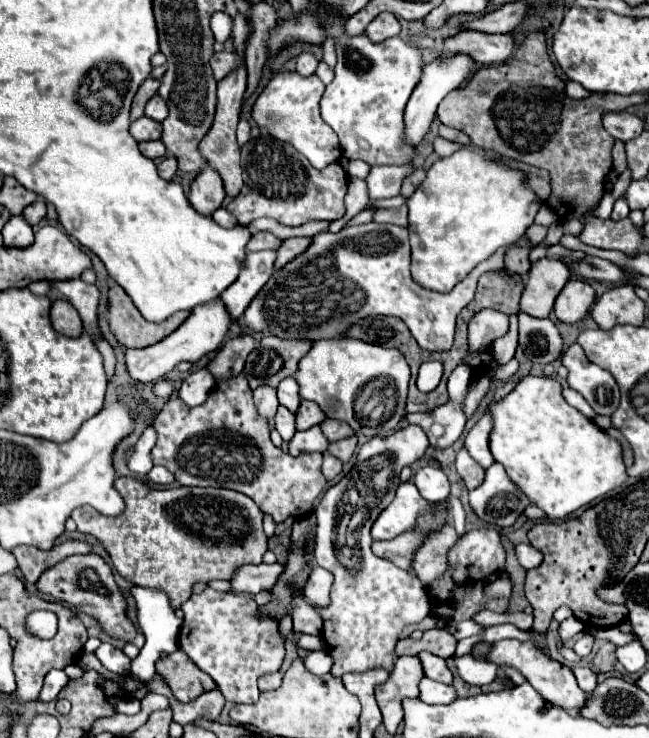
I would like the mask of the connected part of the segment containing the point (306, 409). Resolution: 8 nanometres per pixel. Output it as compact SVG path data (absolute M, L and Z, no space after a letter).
M302 401L298 411L296 411L296 429L298 431L306 431L314 425L320 425L326 419L324 411L318 407L318 403L314 401Z

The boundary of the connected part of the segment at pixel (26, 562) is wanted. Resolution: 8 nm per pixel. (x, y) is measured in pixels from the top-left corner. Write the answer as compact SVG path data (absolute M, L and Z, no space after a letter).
M64 541L60 545L54 545L52 549L44 551L44 549L34 549L34 547L16 547L12 553L16 555L18 561L18 569L22 573L22 577L28 583L36 583L38 577L50 569L54 563L64 561L70 555L86 555L92 551L92 545L86 541Z

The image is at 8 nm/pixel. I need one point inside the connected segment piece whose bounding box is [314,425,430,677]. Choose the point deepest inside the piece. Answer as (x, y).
(372, 600)

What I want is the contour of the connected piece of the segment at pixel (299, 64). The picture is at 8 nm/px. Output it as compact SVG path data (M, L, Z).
M300 53L298 59L296 59L296 71L300 75L312 75L318 67L318 59L312 55L312 53Z

